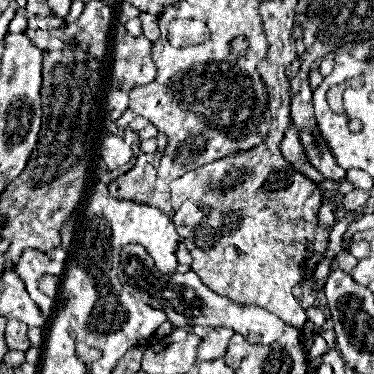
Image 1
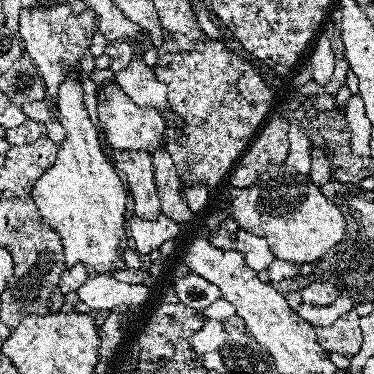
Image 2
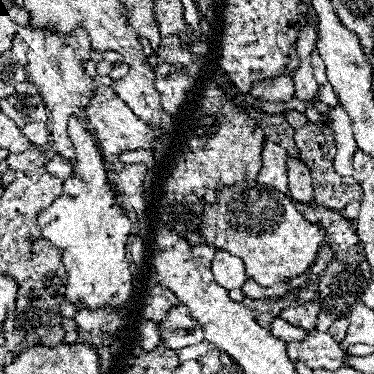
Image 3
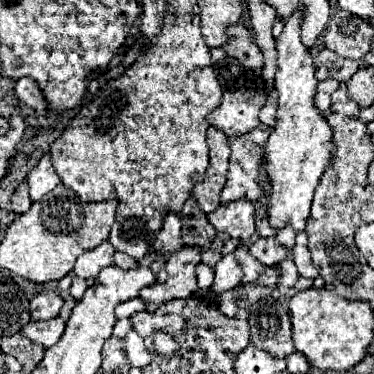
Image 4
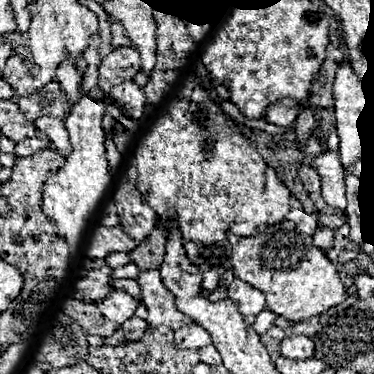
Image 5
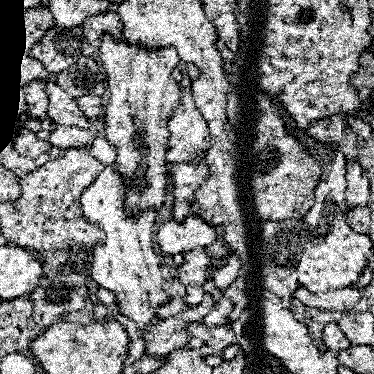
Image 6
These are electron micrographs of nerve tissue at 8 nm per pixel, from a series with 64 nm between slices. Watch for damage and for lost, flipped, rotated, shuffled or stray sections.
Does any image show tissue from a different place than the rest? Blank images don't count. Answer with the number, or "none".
1

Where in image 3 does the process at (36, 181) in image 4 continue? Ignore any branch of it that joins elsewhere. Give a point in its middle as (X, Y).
(274, 174)

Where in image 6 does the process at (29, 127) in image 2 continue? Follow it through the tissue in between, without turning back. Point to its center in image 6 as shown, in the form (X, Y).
(65, 138)

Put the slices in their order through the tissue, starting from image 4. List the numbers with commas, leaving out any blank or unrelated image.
4, 5, 2, 3, 6

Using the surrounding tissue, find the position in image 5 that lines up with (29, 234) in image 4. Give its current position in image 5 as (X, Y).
(316, 272)

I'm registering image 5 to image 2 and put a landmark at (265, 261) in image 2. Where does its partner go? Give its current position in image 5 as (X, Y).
(252, 312)

